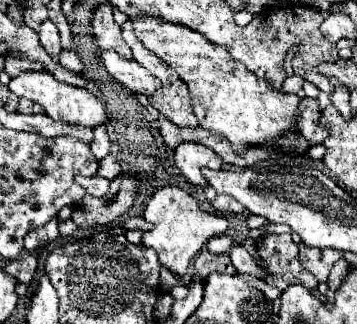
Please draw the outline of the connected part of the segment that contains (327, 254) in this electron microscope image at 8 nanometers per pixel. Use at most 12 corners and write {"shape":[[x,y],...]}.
{"shape":[[299,245],[299,261],[317,281],[327,281],[341,251]]}

